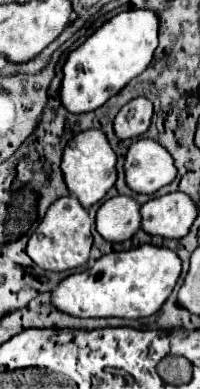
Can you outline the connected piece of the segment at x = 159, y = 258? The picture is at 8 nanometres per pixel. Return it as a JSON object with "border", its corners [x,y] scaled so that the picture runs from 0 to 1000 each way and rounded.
{"border":[[[710,627],[660,643],[520,653],[440,694],[350,704],[260,751],[260,781],[310,802],[400,817],[720,817],[790,802],[840,771],[900,699],[910,668],[870,643],[830,632]]]}

